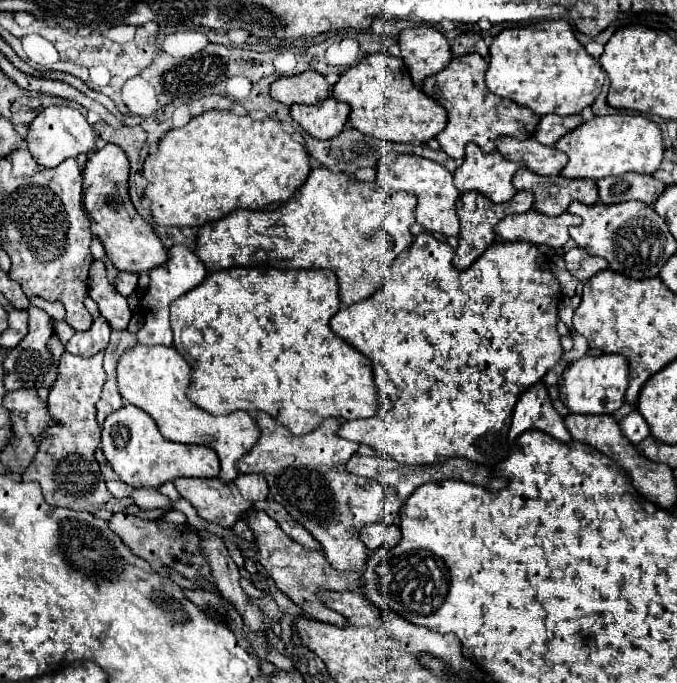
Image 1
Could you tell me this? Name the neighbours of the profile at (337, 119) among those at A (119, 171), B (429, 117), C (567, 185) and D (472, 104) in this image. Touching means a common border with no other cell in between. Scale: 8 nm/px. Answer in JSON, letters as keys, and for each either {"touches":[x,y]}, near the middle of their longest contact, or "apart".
{"A":"apart","B":{"touches":[346,103]},"C":"apart","D":"apart"}

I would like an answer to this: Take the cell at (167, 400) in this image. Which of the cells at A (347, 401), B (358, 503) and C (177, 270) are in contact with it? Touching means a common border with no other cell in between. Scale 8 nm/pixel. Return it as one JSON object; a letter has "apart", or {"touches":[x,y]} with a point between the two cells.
{"A":{"touches":[189,384]},"B":{"touches":[252,446]},"C":{"touches":[154,344]}}

